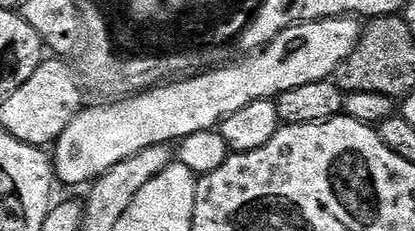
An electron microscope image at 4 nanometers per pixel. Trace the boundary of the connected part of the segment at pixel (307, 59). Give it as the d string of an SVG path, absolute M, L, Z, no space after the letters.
M355 16L307 21L282 31L282 35L274 38L267 47L251 55L241 56L241 61L236 61L233 65L224 65L221 69L212 67L187 79L178 79L131 97L113 100L113 105L96 105L93 109L85 107L54 142L56 154L53 152L50 160L55 180L65 181L68 185L87 186L106 171L110 171L114 163L122 163L122 159L130 159L130 155L146 147L179 143L198 131L216 129L221 121L234 115L234 111L242 111L242 107L250 107L250 103L271 101L281 97L286 91L294 91L294 87L304 86L305 83L329 80L338 66L354 51L354 47L360 42L361 32L361 22Z

